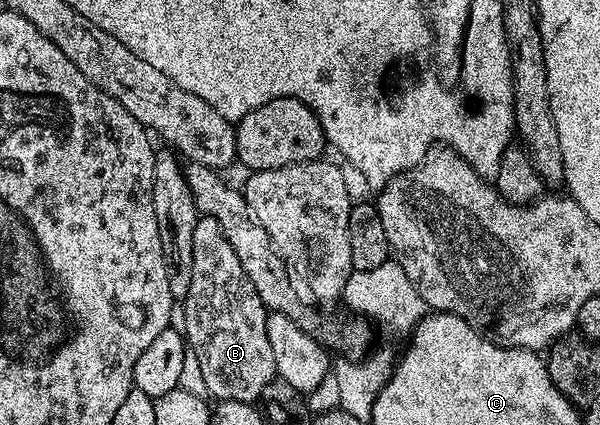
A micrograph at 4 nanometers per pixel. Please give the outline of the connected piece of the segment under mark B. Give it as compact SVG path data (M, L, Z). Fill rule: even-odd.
M199 216L195 223L193 234L193 246L191 254L194 258L194 263L191 264L190 287L187 288L187 295L183 298L182 305L184 305L184 325L182 324L182 331L185 335L185 342L187 343L189 352L191 353L193 362L196 361L198 373L205 389L215 398L216 401L234 401L234 402L257 402L264 394L266 387L272 380L275 380L276 367L274 361L274 353L270 345L269 335L266 332L266 323L268 322L269 310L267 310L262 303L261 296L254 288L254 283L251 282L250 277L245 275L245 269L242 267L241 260L238 259L237 252L230 246L229 240L226 239L225 233L222 231L218 221L212 216Z

